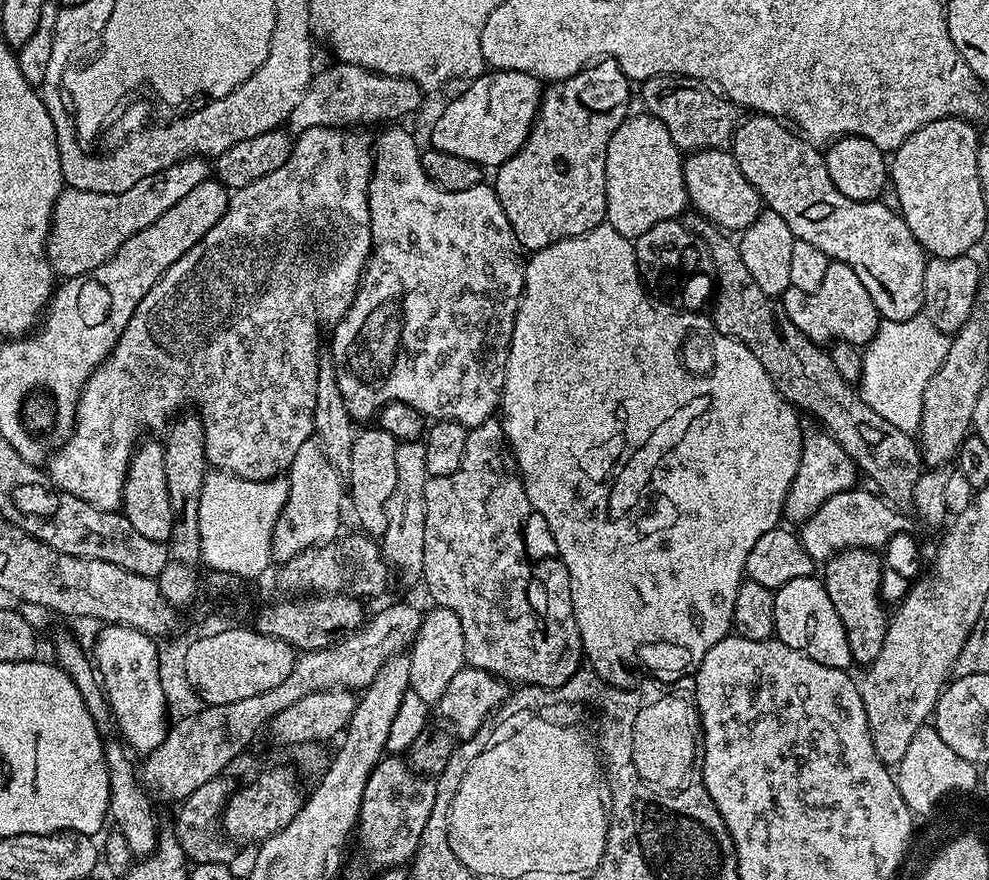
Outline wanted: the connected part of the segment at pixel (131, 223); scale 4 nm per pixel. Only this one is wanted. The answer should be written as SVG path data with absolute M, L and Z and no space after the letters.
M203 155L187 156L174 166L142 178L125 192L91 192L65 187L58 194L52 211L52 231L48 233L46 255L57 277L81 276L102 266L138 230L146 230L150 222L158 222L170 206L182 202L194 186L209 179L210 164Z

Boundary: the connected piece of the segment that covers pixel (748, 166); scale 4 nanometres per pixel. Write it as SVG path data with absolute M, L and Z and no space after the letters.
M752 114L749 116L752 117L745 124L743 121L732 136L730 151L734 159L738 162L742 174L746 174L746 178L752 183L754 190L759 194L761 201L767 205L770 211L778 214L786 221L786 226L790 226L795 239L802 242L810 242L810 246L818 246L818 250L822 250L827 254L829 261L837 260L846 266L850 266L850 270L854 270L854 274L858 274L862 286L866 286L866 290L870 290L870 298L874 298L874 306L880 311L881 317L884 320L908 320L910 317L917 315L924 307L922 278L924 277L926 253L918 242L918 238L914 238L910 226L906 226L904 217L900 215L899 211L891 203L889 203L890 205L880 204L881 201L879 199L855 200L854 198L846 198L846 194L842 194L838 190L838 186L834 186L834 182L830 182L830 174L826 170L826 162L824 161L821 149L817 145L813 144L811 140L804 139L803 136L793 131L785 121L777 120L774 116L765 116L763 114Z

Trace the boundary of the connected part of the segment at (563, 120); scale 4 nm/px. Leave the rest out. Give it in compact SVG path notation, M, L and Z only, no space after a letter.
M605 58L597 63L589 64L587 68L583 68L578 74L574 74L565 80L557 80L549 83L543 89L540 98L540 113L536 116L536 121L532 123L532 129L524 147L519 148L508 161L501 164L495 169L494 187L496 197L502 202L502 210L506 210L506 218L510 222L510 226L516 235L516 243L521 249L527 250L529 253L540 252L546 246L550 246L559 240L569 240L571 236L581 236L590 230L594 230L602 223L605 223L607 214L607 194L606 194L606 154L607 147L610 145L611 135L618 129L620 123L627 119L630 115L628 103L632 100L632 92L630 89L630 81L628 75L616 64L616 61L611 58Z

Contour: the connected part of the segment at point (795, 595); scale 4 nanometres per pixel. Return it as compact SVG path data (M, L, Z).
M815 575L794 578L794 582L786 582L786 586L775 589L774 622L775 639L814 658L814 662L845 670L853 667L850 642L846 642L848 632L842 626L842 618L838 618L838 610L834 610L834 602L830 602L830 594L826 594L823 583Z

